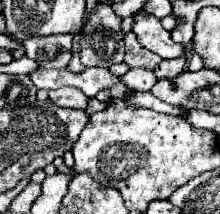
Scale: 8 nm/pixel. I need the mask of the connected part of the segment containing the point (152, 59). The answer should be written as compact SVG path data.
M131 31L125 35L125 49L127 49L127 53L125 53L125 63L127 63L129 67L155 69L157 63L161 61L159 55L155 55L155 53L151 53L151 51L143 49L143 47L139 45L137 37L135 37Z

